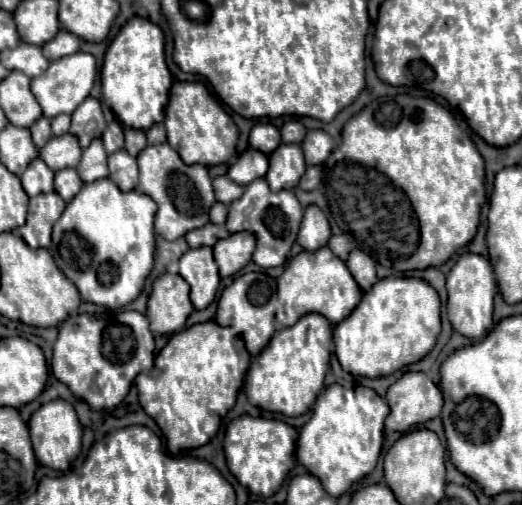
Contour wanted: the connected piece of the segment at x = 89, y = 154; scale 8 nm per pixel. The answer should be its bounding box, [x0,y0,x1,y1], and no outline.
[78,139,108,183]

